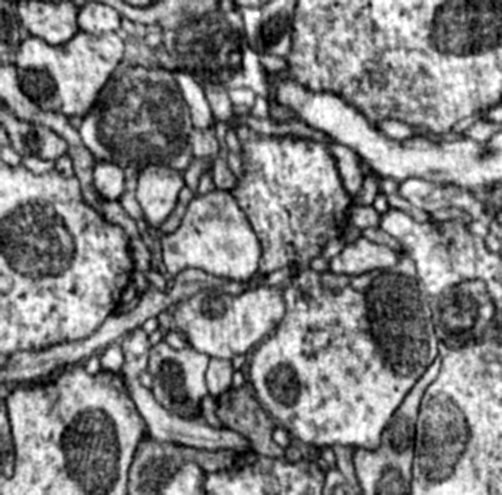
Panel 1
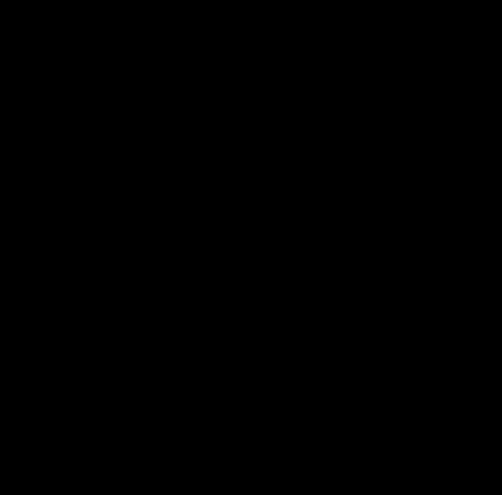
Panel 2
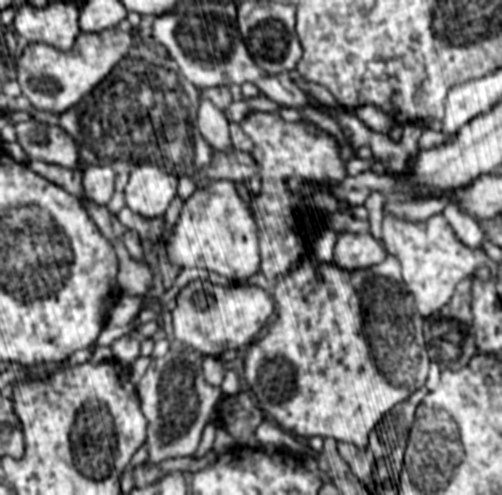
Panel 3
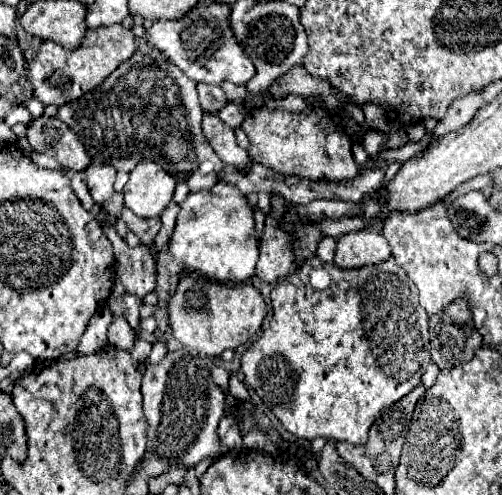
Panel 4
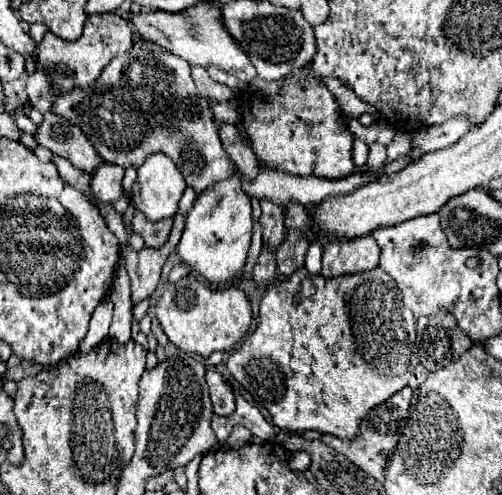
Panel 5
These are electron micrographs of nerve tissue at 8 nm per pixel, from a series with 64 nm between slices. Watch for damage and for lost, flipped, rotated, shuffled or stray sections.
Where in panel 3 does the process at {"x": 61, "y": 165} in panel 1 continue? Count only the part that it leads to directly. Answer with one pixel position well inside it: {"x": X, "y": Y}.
{"x": 72, "y": 181}

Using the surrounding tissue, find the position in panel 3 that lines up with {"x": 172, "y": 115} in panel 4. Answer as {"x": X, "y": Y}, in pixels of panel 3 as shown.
{"x": 171, "y": 112}

